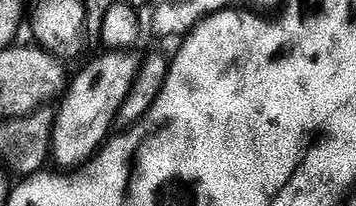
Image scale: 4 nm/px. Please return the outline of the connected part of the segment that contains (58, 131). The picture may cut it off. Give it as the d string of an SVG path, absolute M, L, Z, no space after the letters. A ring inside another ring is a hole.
M106 51L103 54L99 61L90 61L75 77L73 74L57 106L54 114L52 161L53 164L58 164L55 166L59 170L77 170L97 154L111 136L120 107L124 99L128 99L128 91L132 91L132 83L140 68L137 52Z

